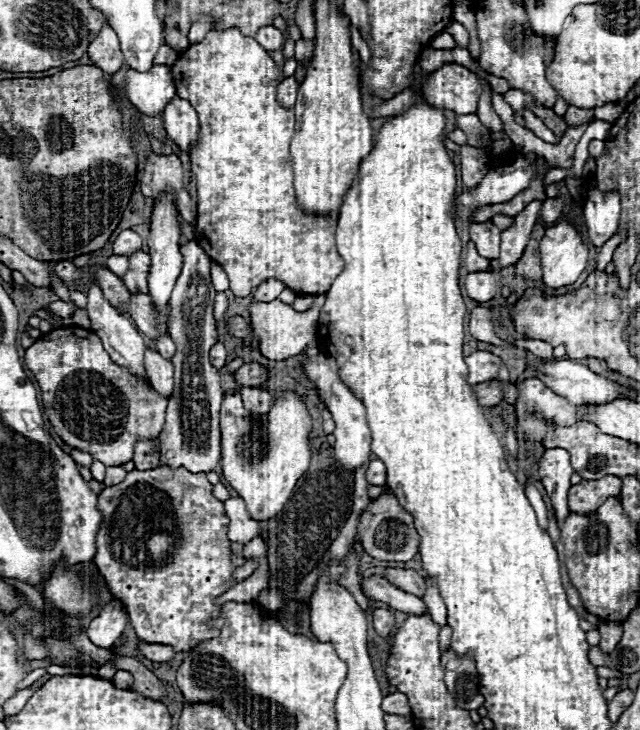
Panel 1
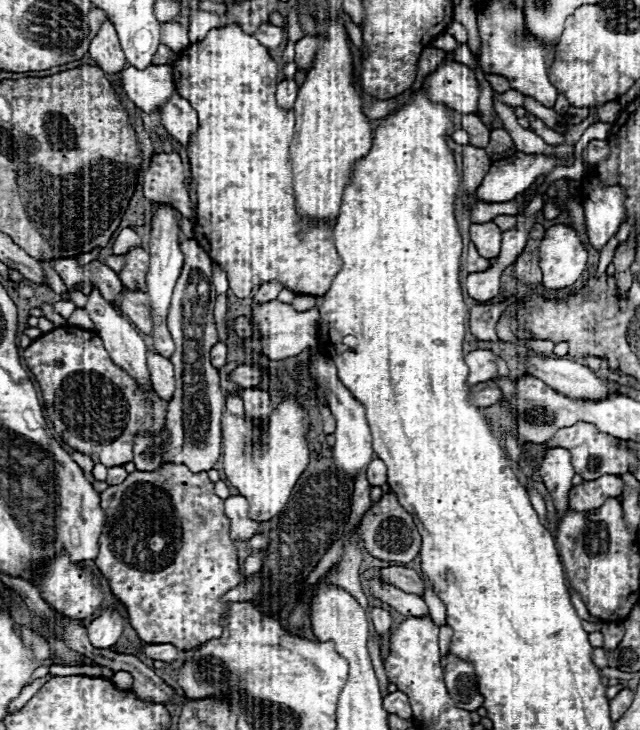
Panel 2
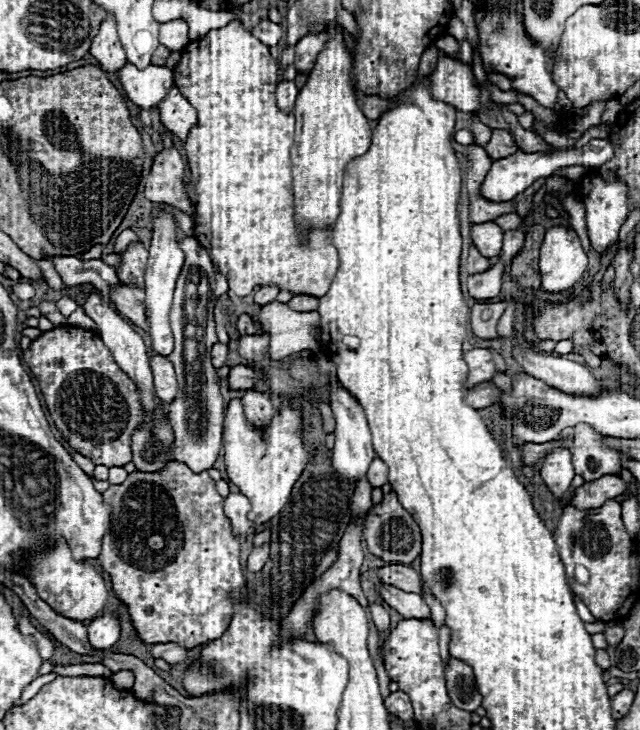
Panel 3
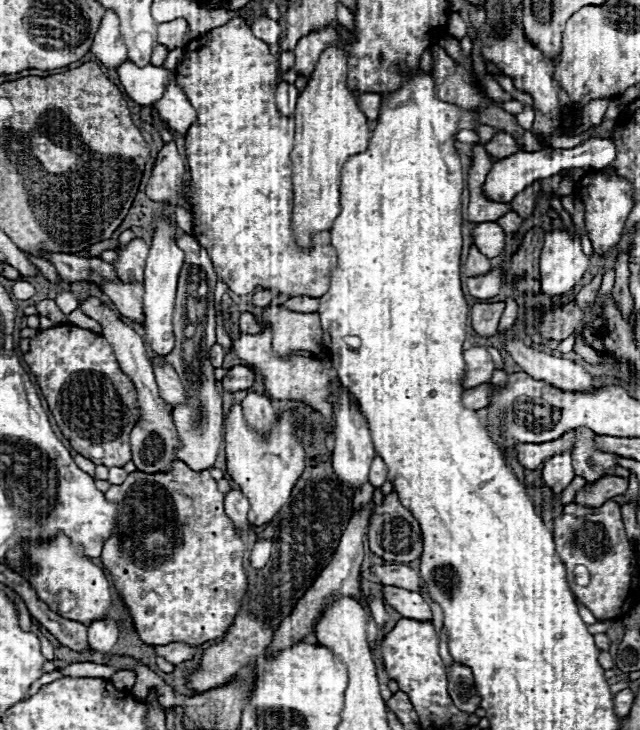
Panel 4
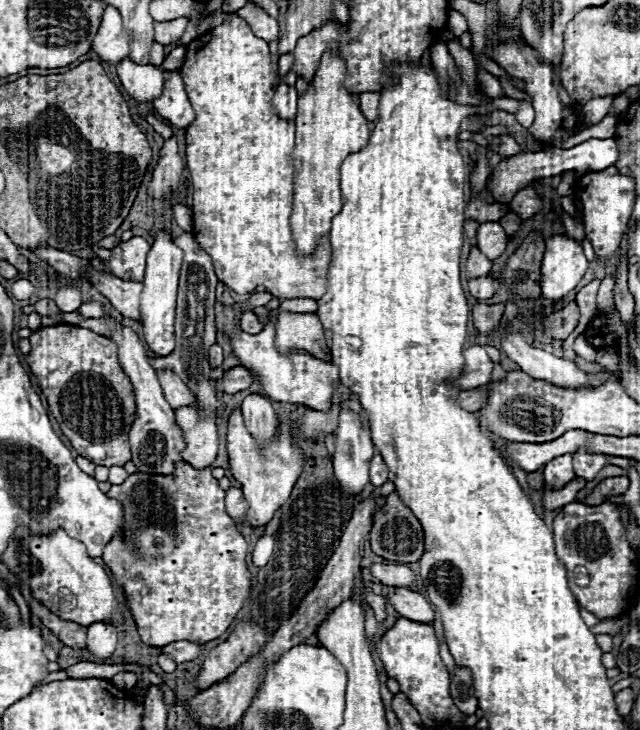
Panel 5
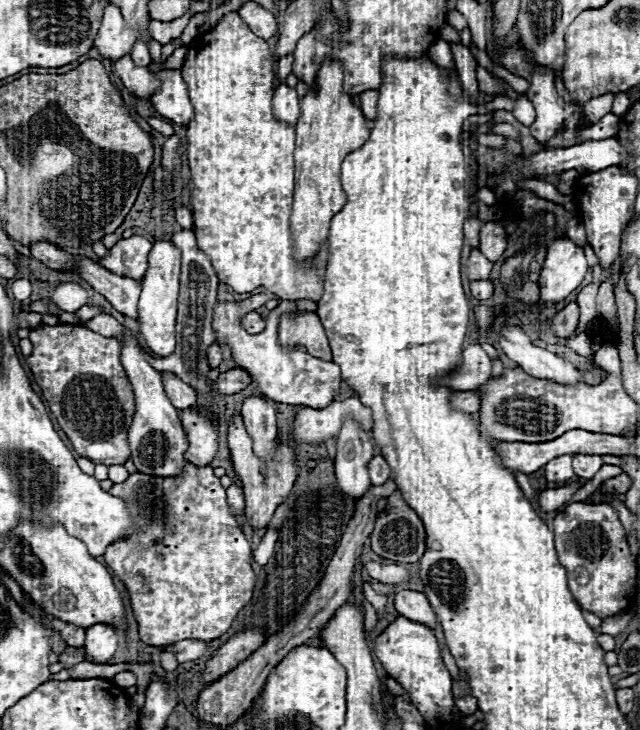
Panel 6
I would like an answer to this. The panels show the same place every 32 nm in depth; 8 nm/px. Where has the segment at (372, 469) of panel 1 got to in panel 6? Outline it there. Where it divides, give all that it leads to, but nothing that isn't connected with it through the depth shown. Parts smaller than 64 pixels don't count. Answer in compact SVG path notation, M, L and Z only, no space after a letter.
M382 456L372 458L372 462L368 464L368 472L370 472L370 480L374 486L380 486L390 478L390 466Z

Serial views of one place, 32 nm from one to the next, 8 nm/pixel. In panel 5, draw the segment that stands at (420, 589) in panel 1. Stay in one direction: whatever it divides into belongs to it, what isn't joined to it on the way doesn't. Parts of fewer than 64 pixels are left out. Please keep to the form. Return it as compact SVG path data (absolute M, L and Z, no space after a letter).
M370 564L370 574L388 586L406 586L410 588L416 582L416 574L404 564Z

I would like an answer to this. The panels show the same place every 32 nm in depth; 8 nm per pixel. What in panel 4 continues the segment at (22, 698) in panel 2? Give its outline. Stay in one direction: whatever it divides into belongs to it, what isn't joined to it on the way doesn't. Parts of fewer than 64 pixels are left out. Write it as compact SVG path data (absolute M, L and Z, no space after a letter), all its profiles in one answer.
M56 670L56 672L50 672L50 674L44 674L40 680L36 680L36 682L32 684L32 688L28 690L26 698L28 698L28 696L32 696L40 686L44 686L44 684L48 684L48 682L54 682L54 680L58 680L58 678L64 678L64 674L62 674L62 672L58 672L58 670Z

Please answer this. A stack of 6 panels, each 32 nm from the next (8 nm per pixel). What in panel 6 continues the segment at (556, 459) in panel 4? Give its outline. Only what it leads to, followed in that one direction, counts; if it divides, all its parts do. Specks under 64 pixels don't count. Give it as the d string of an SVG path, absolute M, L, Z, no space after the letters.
M564 454L564 456L556 456L552 458L546 466L546 480L556 484L556 486L562 486L566 480L570 480L574 476L574 470L572 470L572 456L570 454Z

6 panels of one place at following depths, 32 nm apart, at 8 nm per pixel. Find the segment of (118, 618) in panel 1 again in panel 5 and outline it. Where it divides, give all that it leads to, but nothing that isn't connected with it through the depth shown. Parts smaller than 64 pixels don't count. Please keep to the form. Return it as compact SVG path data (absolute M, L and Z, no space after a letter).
M96 622L96 624L88 626L86 648L98 660L106 660L112 656L114 648L116 648L116 640L118 640L116 626L106 624L106 622Z

